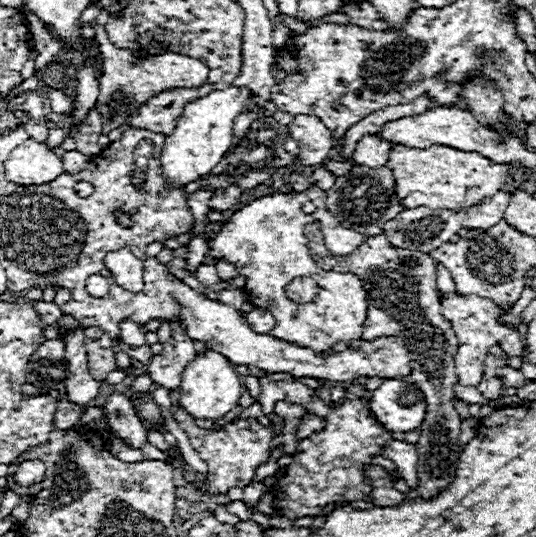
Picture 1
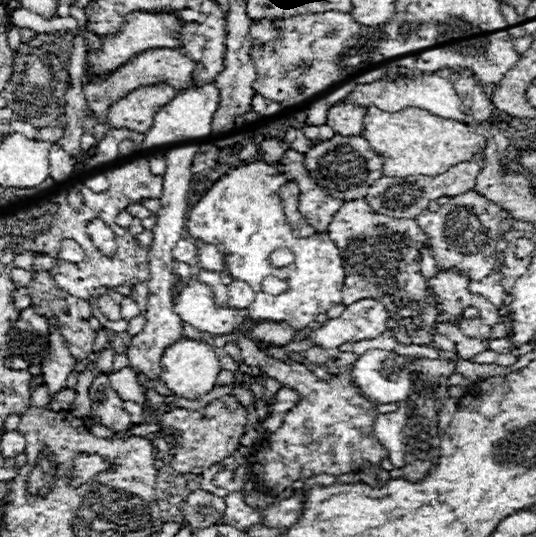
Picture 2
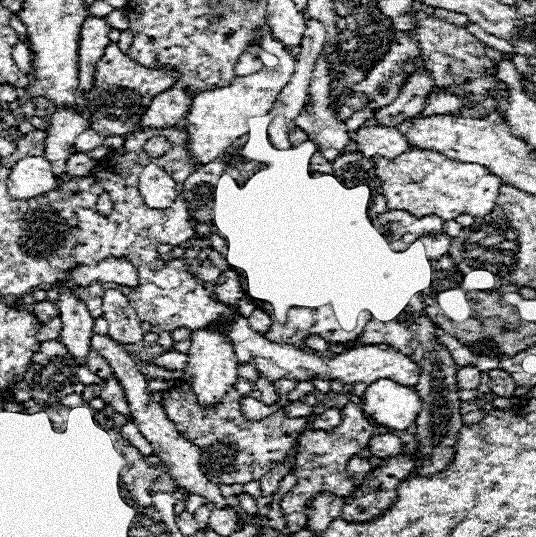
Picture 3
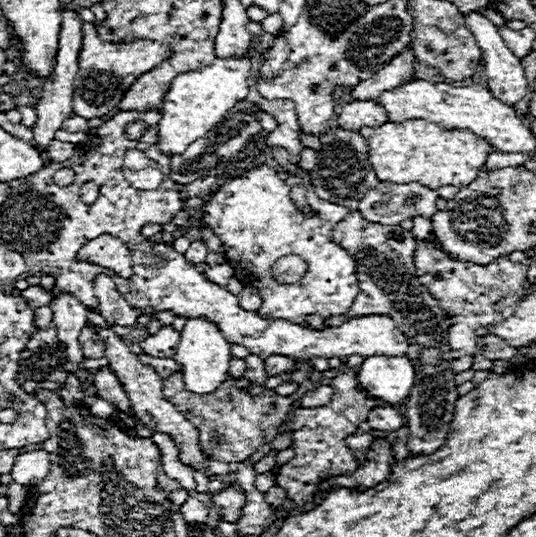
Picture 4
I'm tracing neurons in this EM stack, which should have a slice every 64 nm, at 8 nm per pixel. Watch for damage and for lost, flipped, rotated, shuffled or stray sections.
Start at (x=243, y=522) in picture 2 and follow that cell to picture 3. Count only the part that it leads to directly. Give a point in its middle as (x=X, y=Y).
(x=225, y=523)

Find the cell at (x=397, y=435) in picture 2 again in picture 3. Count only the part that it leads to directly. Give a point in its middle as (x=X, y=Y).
(x=385, y=446)

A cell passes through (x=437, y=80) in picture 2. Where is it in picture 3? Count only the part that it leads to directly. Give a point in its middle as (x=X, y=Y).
(x=490, y=141)

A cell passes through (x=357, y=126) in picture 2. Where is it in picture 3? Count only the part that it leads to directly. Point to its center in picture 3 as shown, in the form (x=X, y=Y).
(x=379, y=141)

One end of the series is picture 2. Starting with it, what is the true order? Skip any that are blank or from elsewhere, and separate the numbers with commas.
2, 1, 4, 3

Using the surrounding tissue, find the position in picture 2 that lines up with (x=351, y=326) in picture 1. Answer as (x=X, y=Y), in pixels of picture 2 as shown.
(x=329, y=294)

